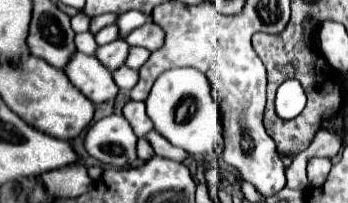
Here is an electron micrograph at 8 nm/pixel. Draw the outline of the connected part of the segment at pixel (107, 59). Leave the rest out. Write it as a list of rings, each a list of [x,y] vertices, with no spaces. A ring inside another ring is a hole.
[[[116,39],[108,45],[102,45],[96,53],[96,57],[100,59],[102,65],[106,65],[108,69],[116,71],[118,67],[122,67],[128,59],[128,53],[130,53],[130,45],[124,41],[124,39]]]

